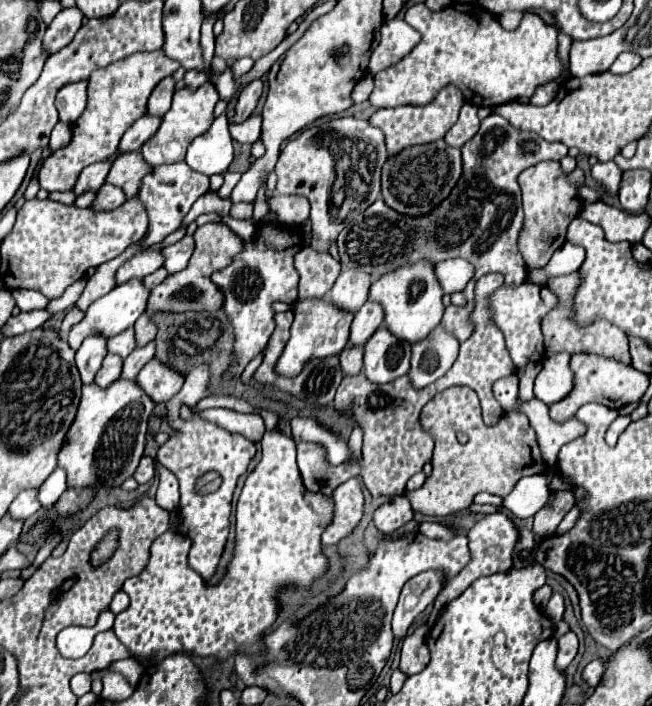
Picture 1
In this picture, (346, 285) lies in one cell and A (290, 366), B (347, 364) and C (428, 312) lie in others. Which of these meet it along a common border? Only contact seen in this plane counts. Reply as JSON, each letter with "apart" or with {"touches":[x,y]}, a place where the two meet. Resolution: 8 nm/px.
{"A":{"touches":[336,307]},"B":"apart","C":{"touches":[368,290]}}

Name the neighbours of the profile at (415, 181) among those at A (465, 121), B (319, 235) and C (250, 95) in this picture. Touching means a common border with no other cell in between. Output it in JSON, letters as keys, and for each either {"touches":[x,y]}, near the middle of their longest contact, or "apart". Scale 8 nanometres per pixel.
{"A":{"touches":[449,145]},"B":{"touches":[380,177]},"C":"apart"}

